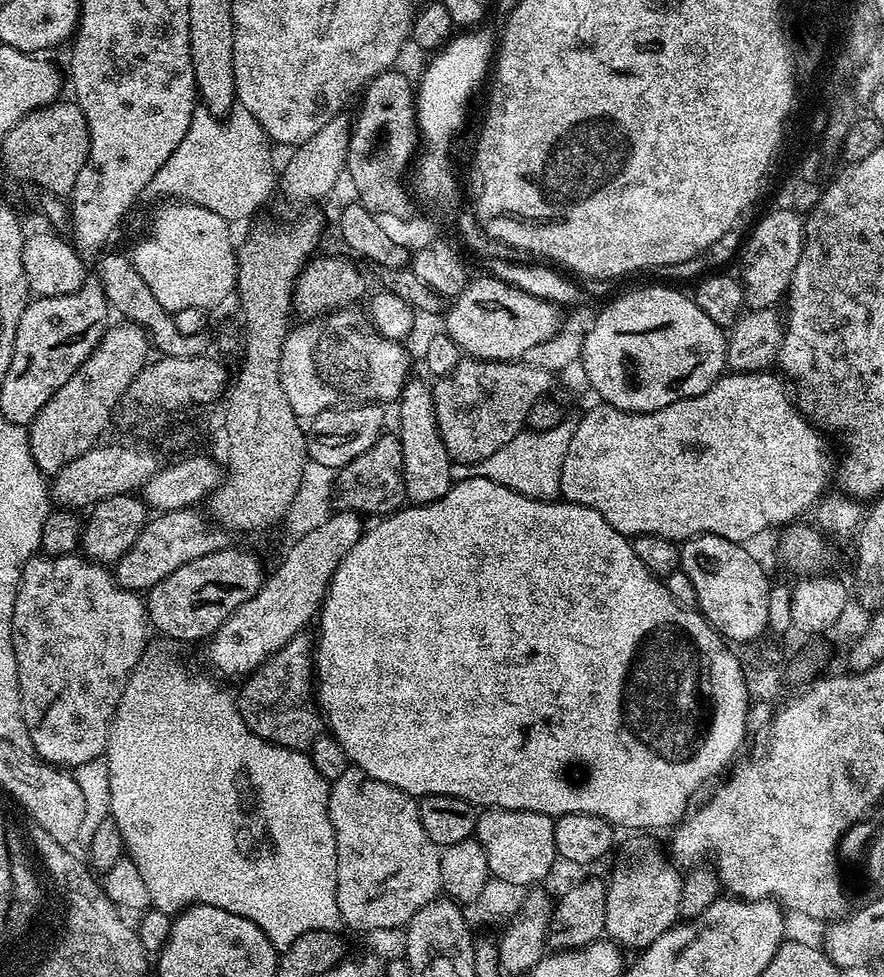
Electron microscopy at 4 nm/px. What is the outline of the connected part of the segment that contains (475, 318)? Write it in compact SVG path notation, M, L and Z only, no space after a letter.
M483 274L469 279L468 285L461 290L459 296L451 301L452 309L448 312L448 328L446 335L459 346L465 357L474 360L511 360L519 361L530 350L530 346L538 346L538 342L546 342L561 331L561 309L556 304L524 293L504 281L497 280L491 274Z

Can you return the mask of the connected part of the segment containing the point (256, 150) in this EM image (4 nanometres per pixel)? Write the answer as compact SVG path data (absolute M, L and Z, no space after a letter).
M235 105L227 120L221 120L204 106L198 106L192 115L190 129L186 137L171 152L170 158L159 167L158 173L148 184L147 195L157 200L179 200L183 203L200 205L211 209L214 214L230 224L248 219L268 200L278 186L278 166L274 164L272 141L261 124L245 107Z

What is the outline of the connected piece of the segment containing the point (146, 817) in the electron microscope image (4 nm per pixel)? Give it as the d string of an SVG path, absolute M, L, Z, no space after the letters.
M145 651L126 682L126 690L112 715L106 753L110 770L110 814L121 831L127 859L138 866L138 874L142 874L142 882L146 882L146 890L150 890L152 908L169 914L179 914L191 904L209 904L230 910L230 914L238 914L260 927L277 950L288 948L294 938L310 930L333 931L341 919L336 897L336 839L328 813L329 781L318 774L307 751L284 748L255 736L240 716L233 693L219 688L208 676L187 672L174 657L152 651Z

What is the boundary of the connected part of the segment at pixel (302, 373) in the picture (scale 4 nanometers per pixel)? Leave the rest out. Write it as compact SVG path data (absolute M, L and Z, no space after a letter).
M332 314L326 322L317 318L300 322L289 331L280 355L280 377L286 390L286 398L301 418L311 418L331 408L342 408L353 404L380 404L384 400L399 401L400 392L410 379L408 352L399 340L391 340L378 334L371 323L344 324L343 315Z

